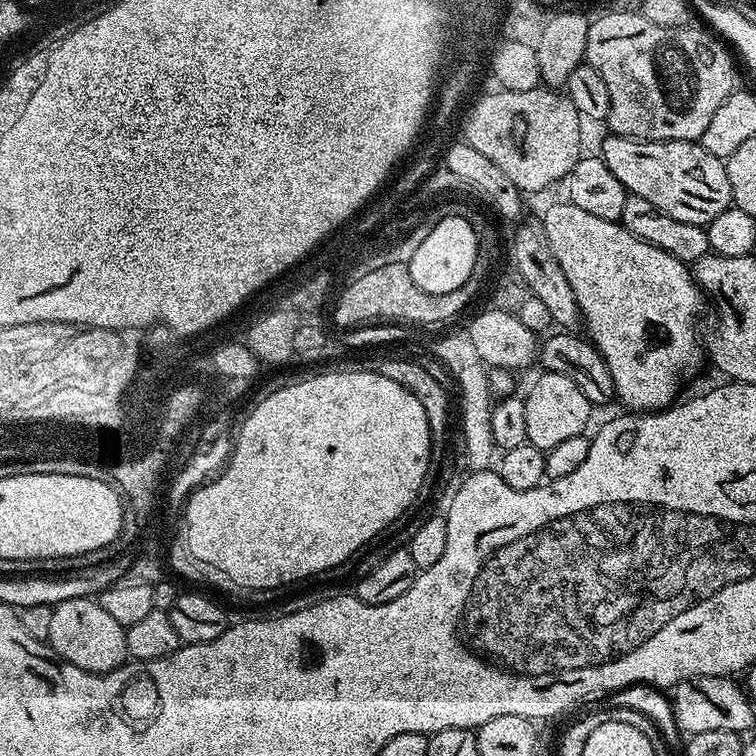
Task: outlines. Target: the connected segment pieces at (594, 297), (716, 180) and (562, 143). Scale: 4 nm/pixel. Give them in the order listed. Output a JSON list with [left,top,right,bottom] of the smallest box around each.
[[542,202,702,413],[602,134,733,226],[463,86,582,193]]

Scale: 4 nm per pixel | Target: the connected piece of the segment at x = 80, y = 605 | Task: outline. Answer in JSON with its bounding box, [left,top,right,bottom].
[47,597,129,672]

